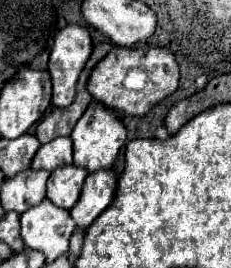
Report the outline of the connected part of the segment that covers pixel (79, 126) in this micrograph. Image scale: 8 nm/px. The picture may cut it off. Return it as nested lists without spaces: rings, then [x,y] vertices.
[[[92,103],[84,111],[84,115],[78,119],[70,137],[74,141],[74,165],[84,167],[86,171],[94,173],[94,171],[112,167],[118,151],[122,149],[126,141],[126,127],[114,113],[110,113],[110,109],[106,109],[100,103]]]

